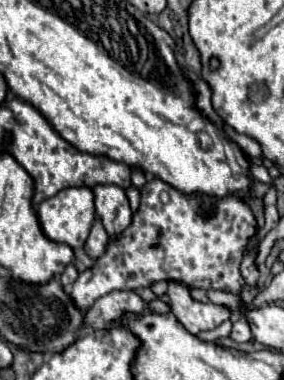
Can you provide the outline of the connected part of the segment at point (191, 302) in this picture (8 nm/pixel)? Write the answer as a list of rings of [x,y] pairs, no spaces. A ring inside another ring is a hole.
[[[168,282],[168,298],[174,316],[184,324],[184,328],[192,334],[202,330],[214,330],[224,320],[230,318],[230,310],[224,306],[216,306],[212,302],[202,304],[190,296],[190,288],[180,282]]]

